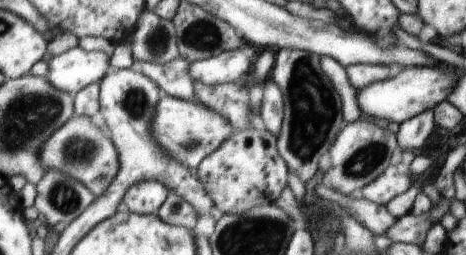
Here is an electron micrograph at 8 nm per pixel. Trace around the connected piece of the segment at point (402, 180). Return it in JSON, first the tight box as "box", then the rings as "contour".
{"box":[359,165,411,206],"contour":[[[390,165],[375,181],[360,189],[359,194],[369,201],[384,206],[396,196],[405,193],[411,187],[411,177],[397,171],[395,165]]]}

